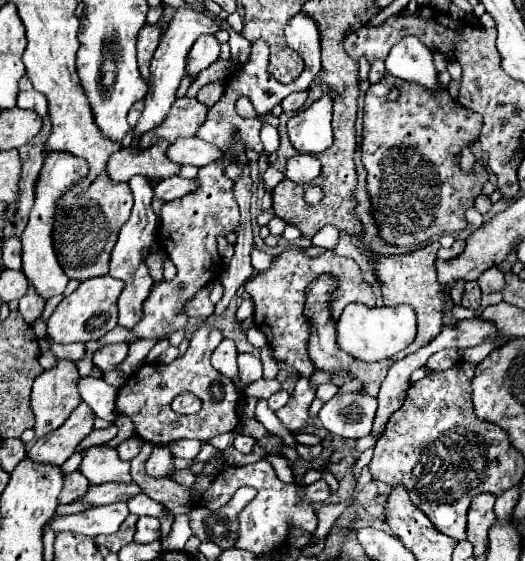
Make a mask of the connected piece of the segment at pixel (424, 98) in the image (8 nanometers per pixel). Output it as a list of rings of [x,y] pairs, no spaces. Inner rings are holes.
[[[385,73],[381,83],[375,83],[365,93],[363,109],[363,143],[361,161],[367,169],[367,193],[371,199],[373,219],[379,229],[379,237],[397,247],[409,247],[425,243],[433,237],[445,233],[457,233],[467,227],[465,209],[473,205],[475,197],[481,193],[485,181],[489,181],[489,171],[475,163],[473,173],[463,173],[459,163],[455,163],[455,153],[461,147],[477,139],[481,131],[481,119],[477,113],[469,113],[459,103],[455,103],[449,93],[425,93],[419,85],[405,85]],[[391,87],[399,87],[401,95],[395,101],[387,99]]]

